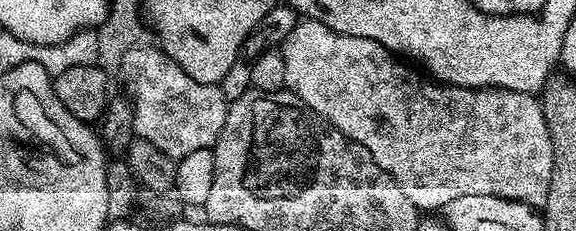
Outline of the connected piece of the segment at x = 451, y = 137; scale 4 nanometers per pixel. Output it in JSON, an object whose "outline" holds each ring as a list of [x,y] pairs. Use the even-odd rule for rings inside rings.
{"outline":[[[306,18],[300,19],[299,23],[295,25],[295,29],[288,34],[286,40],[282,41],[281,51],[285,58],[285,85],[289,91],[297,98],[301,98],[301,102],[305,102],[305,106],[309,106],[318,116],[328,120],[334,128],[341,130],[341,134],[345,134],[353,142],[365,146],[365,150],[369,150],[369,154],[373,154],[373,162],[377,162],[377,166],[381,166],[381,170],[385,170],[399,183],[401,190],[405,190],[405,195],[409,197],[409,202],[413,202],[415,208],[442,210],[446,204],[453,202],[453,198],[461,198],[461,194],[493,194],[501,198],[525,202],[536,210],[542,209],[544,202],[547,201],[549,182],[553,174],[553,146],[545,122],[543,105],[532,93],[514,92],[504,88],[457,88],[453,84],[436,82],[426,75],[423,77],[418,76],[415,72],[410,72],[406,68],[408,65],[396,59],[388,48],[369,38],[341,34],[321,22]]]}

